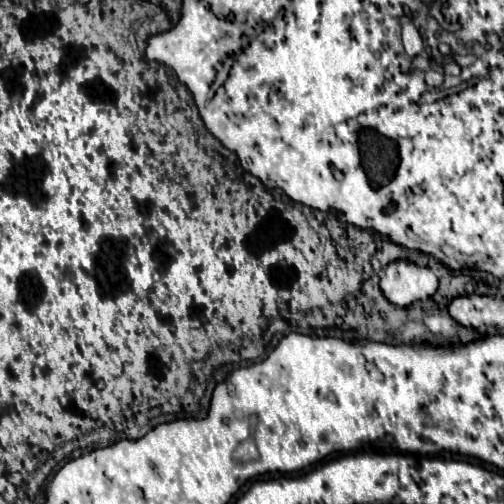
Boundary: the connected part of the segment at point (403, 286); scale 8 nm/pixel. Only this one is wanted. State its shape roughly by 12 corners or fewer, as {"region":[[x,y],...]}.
{"region":[[396,259],[386,265],[380,289],[408,307],[438,289],[428,265]]}

